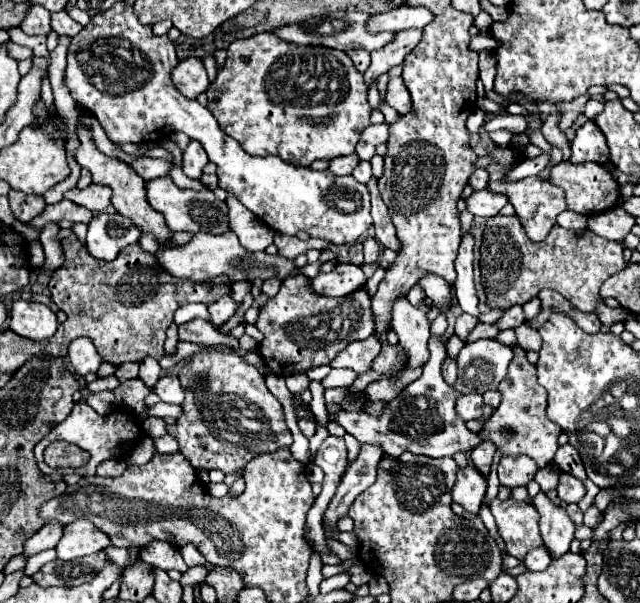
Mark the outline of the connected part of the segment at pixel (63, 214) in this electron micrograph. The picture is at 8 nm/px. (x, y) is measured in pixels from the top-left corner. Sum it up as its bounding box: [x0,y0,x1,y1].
[31,199,93,231]

